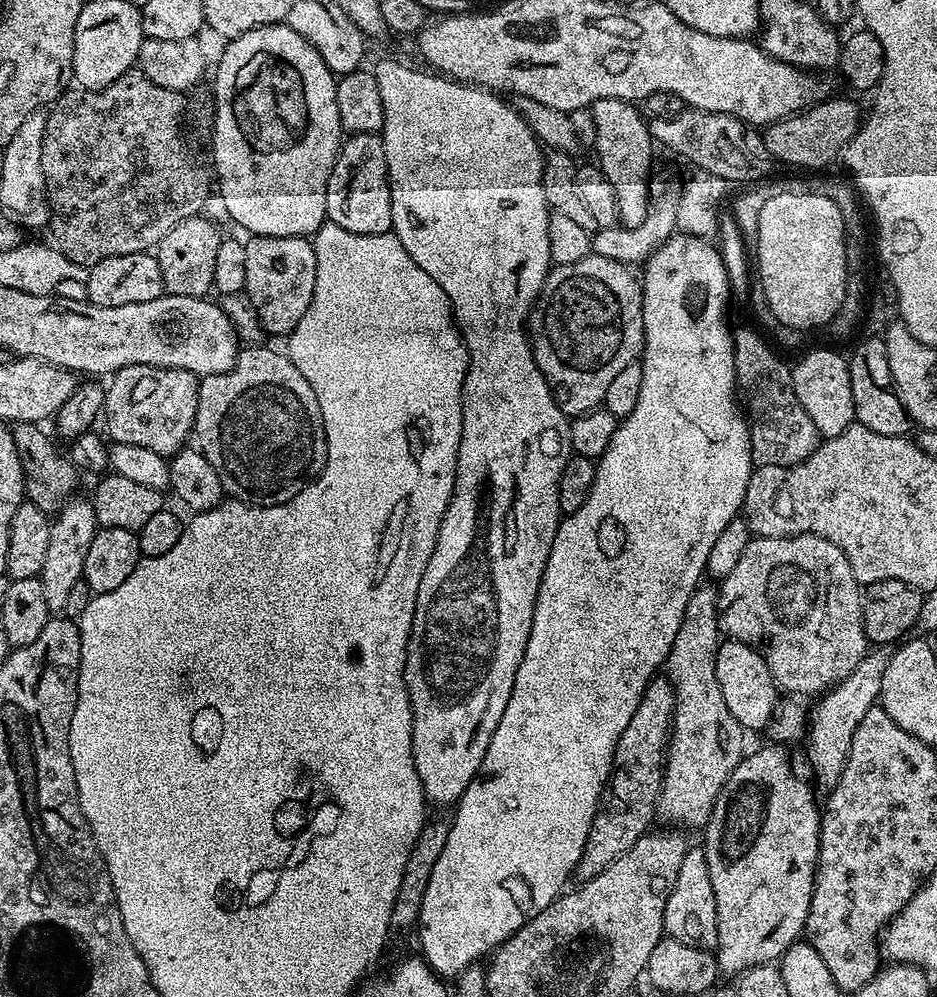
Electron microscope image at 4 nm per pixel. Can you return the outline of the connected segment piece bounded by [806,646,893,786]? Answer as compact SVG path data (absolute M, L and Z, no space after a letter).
M873 647L864 655L862 662L854 666L847 678L819 697L820 702L813 712L811 709L810 719L806 724L806 739L808 738L808 764L816 775L817 785L820 783L831 786L838 782L850 752L850 738L854 738L858 722L866 718L866 710L877 707L882 690L882 674L886 674L886 666L892 654L891 647Z

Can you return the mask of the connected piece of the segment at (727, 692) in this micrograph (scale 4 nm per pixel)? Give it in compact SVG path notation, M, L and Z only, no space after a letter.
M725 639L720 649L716 651L716 669L718 686L722 690L722 698L726 698L726 706L730 714L738 718L738 722L745 730L765 729L778 706L778 699L776 700L778 685L759 652L749 644Z

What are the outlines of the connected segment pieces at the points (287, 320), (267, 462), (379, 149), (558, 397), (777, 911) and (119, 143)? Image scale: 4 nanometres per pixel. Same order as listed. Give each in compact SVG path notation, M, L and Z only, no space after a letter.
M252 236L243 241L246 250L246 282L244 291L258 310L265 333L280 338L302 322L302 314L314 298L316 281L316 246L307 236Z
M245 347L230 370L226 370L222 374L203 377L200 380L194 429L195 447L204 455L206 462L210 462L210 466L214 466L214 474L218 478L218 482L222 482L225 497L240 500L244 504L251 504L254 508L274 506L294 498L294 494L303 490L305 484L315 481L316 475L322 471L326 462L326 434L322 426L322 410L318 406L318 398L314 394L314 390L310 390L310 382L306 382L306 378L302 378L302 374L298 374L298 366L294 366L294 362L289 360L283 351L275 352L274 349L268 347Z
M377 133L349 135L341 143L330 182L326 186L326 217L350 234L392 232L392 199L383 139Z
M598 255L582 258L582 262L566 262L548 269L548 277L540 296L528 316L526 331L532 344L534 362L546 378L554 402L565 416L575 418L599 408L606 398L610 382L626 366L637 363L644 351L644 327L642 326L642 302L644 289L629 265L614 258Z
M783 747L760 748L757 752L749 751L744 759L734 766L734 774L726 778L726 786L718 794L718 798L712 807L712 817L702 829L704 841L704 857L706 858L706 870L710 870L710 886L714 886L714 902L716 903L716 925L718 926L718 942L714 949L717 969L733 978L739 977L750 968L759 968L762 964L772 964L779 961L784 952L801 939L804 931L804 923L810 910L812 901L812 888L816 885L816 859L820 857L820 817L822 815L821 805L816 804L816 796L812 793L813 785L803 780L800 776L792 773L792 764L788 756L783 752Z
M133 70L122 74L122 78L114 78L114 82L110 82L110 86L102 90L69 87L61 92L59 98L47 109L46 134L42 138L42 174L48 191L50 229L52 228L53 236L51 239L55 247L59 248L62 254L66 254L66 258L70 258L70 262L91 266L102 262L102 258L114 258L118 254L134 254L155 249L157 242L166 234L170 234L170 230L174 230L178 222L191 216L199 216L205 211L204 203L207 202L208 195L211 192L213 195L214 192L214 180L206 164L204 169L203 162L196 157L195 150L188 145L188 140L184 137L184 100L185 93L154 86L154 82L146 78L146 74Z

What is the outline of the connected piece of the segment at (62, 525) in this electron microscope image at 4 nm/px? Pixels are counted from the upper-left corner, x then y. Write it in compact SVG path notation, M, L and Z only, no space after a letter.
M73 498L55 513L50 523L50 546L46 546L46 562L42 562L42 570L38 579L46 590L46 606L49 613L63 613L66 606L66 597L84 575L86 554L90 551L90 542L94 542L97 530L96 515L91 499Z

